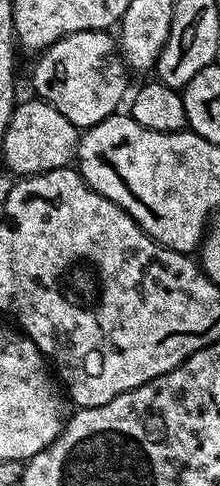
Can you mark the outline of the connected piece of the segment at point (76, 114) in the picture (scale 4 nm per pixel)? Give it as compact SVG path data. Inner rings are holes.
M83 31L59 39L39 56L32 71L32 87L37 96L49 103L66 121L78 129L98 125L106 117L117 114L130 72L124 65L120 48L108 31Z

